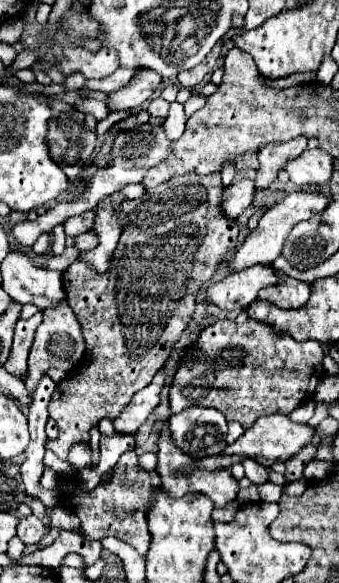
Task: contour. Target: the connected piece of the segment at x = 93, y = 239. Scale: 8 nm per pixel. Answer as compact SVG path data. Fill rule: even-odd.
M89 231L75 238L74 247L82 251L85 251L85 250L90 250L90 249L95 248L97 244L98 244L98 240L95 233Z

